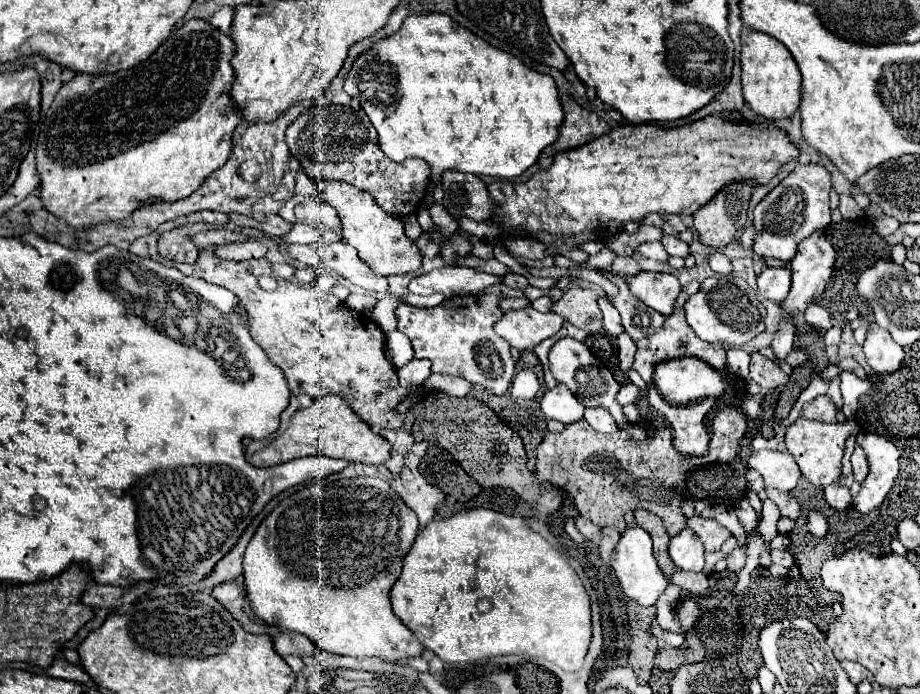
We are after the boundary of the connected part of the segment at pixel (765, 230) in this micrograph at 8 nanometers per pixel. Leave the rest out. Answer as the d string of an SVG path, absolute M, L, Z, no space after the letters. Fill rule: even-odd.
M801 163L797 165L775 189L771 189L765 199L753 211L753 227L757 231L753 251L761 257L775 257L785 263L791 263L797 245L811 233L831 225L829 209L829 191L831 191L831 173L819 163Z

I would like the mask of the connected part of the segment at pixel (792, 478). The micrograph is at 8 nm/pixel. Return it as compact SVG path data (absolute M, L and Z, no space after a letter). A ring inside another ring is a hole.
M757 451L749 457L749 467L763 475L765 487L777 487L781 491L795 489L801 471L789 453Z

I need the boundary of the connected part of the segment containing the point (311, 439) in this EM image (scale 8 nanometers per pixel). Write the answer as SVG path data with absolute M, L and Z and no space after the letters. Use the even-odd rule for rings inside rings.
M325 395L317 401L313 401L311 407L299 409L293 413L289 427L285 433L275 437L267 447L257 451L249 463L255 467L273 467L279 463L287 463L297 457L307 457L307 455L325 455L325 457L337 457L345 461L357 461L357 463L385 463L389 459L389 443L371 431L367 423L361 421L361 417L345 405L345 401L339 395ZM283 453L283 455L277 455Z

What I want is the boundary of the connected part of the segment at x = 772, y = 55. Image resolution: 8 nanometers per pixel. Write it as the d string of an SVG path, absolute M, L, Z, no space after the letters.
M747 31L741 35L741 85L743 85L743 99L747 105L761 117L771 121L781 121L791 117L799 107L799 93L801 93L801 73L787 51L771 35L759 31Z

